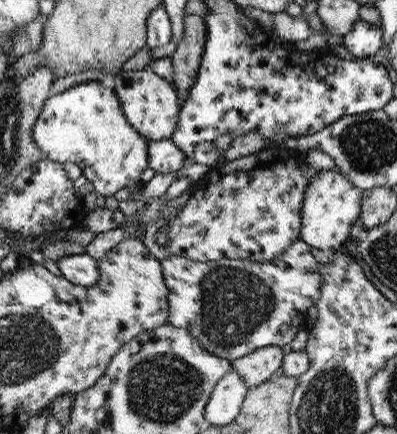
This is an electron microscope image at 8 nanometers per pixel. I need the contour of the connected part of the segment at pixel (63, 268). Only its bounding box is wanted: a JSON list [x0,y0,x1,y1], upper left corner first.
[57,253,101,288]

